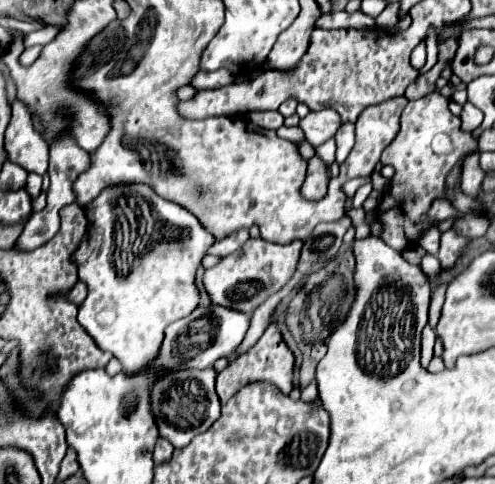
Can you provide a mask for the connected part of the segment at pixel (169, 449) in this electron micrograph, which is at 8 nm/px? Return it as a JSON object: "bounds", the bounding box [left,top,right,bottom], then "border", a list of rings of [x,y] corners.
{"bounds":[153,439,173,465],"border":[[[157,439],[157,445],[155,445],[155,451],[153,451],[153,461],[155,465],[161,465],[165,461],[171,459],[171,453],[173,453],[173,445],[169,445],[169,441],[165,439]]]}

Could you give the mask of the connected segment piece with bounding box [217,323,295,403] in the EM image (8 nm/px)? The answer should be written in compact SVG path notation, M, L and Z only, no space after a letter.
M271 323L263 333L261 341L257 341L257 345L249 349L249 353L243 353L241 357L237 357L237 361L231 361L231 365L217 375L217 395L221 403L227 403L227 399L233 397L239 387L255 381L269 381L275 387L279 387L281 393L289 395L293 391L293 369L295 369L295 355L283 341L283 335L277 329L277 323Z

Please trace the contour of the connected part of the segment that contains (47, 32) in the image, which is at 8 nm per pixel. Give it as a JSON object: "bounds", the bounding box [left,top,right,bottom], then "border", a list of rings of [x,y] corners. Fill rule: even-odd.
{"bounds":[24,26,58,48],"border":[[[47,26],[40,30],[28,33],[24,39],[24,47],[28,48],[36,45],[44,47],[56,37],[58,32],[58,27]]]}

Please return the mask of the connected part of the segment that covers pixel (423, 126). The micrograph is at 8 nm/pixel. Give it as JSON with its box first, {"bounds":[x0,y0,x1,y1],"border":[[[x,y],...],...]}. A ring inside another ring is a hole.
{"bounds":[377,91,477,251],"border":[[[433,91],[417,101],[409,101],[401,115],[399,133],[381,155],[383,165],[395,167],[391,187],[377,211],[377,217],[383,223],[381,239],[389,247],[403,251],[407,245],[417,241],[421,231],[429,227],[425,211],[433,199],[445,197],[445,177],[449,169],[471,151],[477,151],[477,139],[459,129],[459,119],[449,111],[449,97]]]}

